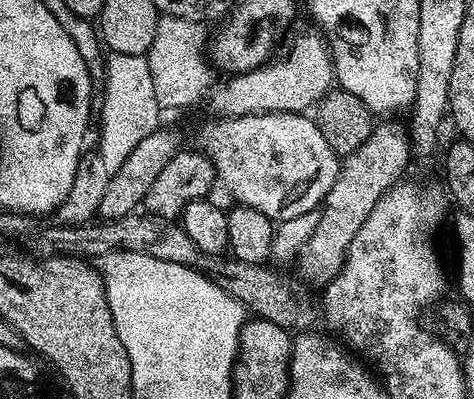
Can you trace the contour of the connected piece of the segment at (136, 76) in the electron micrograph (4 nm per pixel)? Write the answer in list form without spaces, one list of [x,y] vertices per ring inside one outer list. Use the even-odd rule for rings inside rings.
[[[109,53],[103,59],[103,66],[104,103],[101,106],[99,103],[98,106],[98,122],[100,118],[100,145],[98,145],[98,151],[102,156],[103,163],[106,164],[106,168],[114,171],[122,168],[122,164],[130,156],[130,152],[134,152],[134,148],[138,148],[138,144],[142,144],[142,140],[146,140],[146,136],[153,134],[161,125],[160,110],[162,111],[162,103],[156,98],[154,80],[150,76],[150,64],[145,55],[126,56],[125,54]]]

